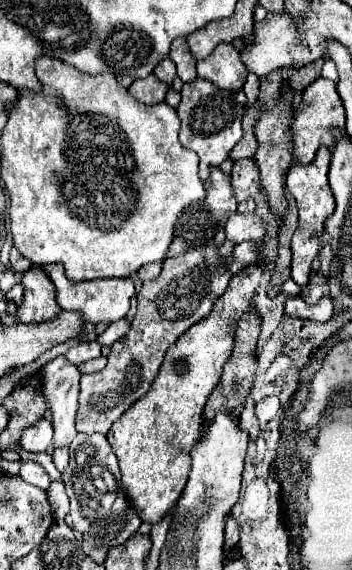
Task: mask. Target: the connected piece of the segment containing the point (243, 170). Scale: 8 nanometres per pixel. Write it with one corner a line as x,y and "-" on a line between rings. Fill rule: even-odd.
253,159
237,161
233,165
231,183
233,183
237,199
249,199
249,197
263,199
263,193
257,191
259,189
259,169

